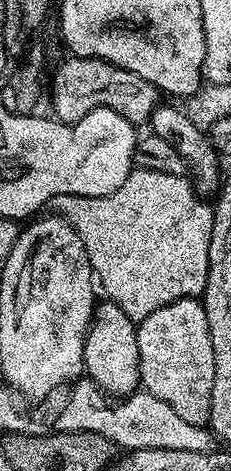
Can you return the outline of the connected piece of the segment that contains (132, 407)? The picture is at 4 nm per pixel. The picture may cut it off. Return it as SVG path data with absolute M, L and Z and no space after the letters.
M78 378L68 385L65 394L65 401L61 404L61 413L58 414L57 424L55 424L56 431L99 434L121 450L134 448L147 450L150 448L151 450L191 450L192 452L214 451L215 437L206 425L192 424L179 418L179 414L175 414L175 410L171 410L171 406L167 406L167 402L163 402L163 398L155 398L151 393L144 390L138 390L133 395L114 402L93 380Z

